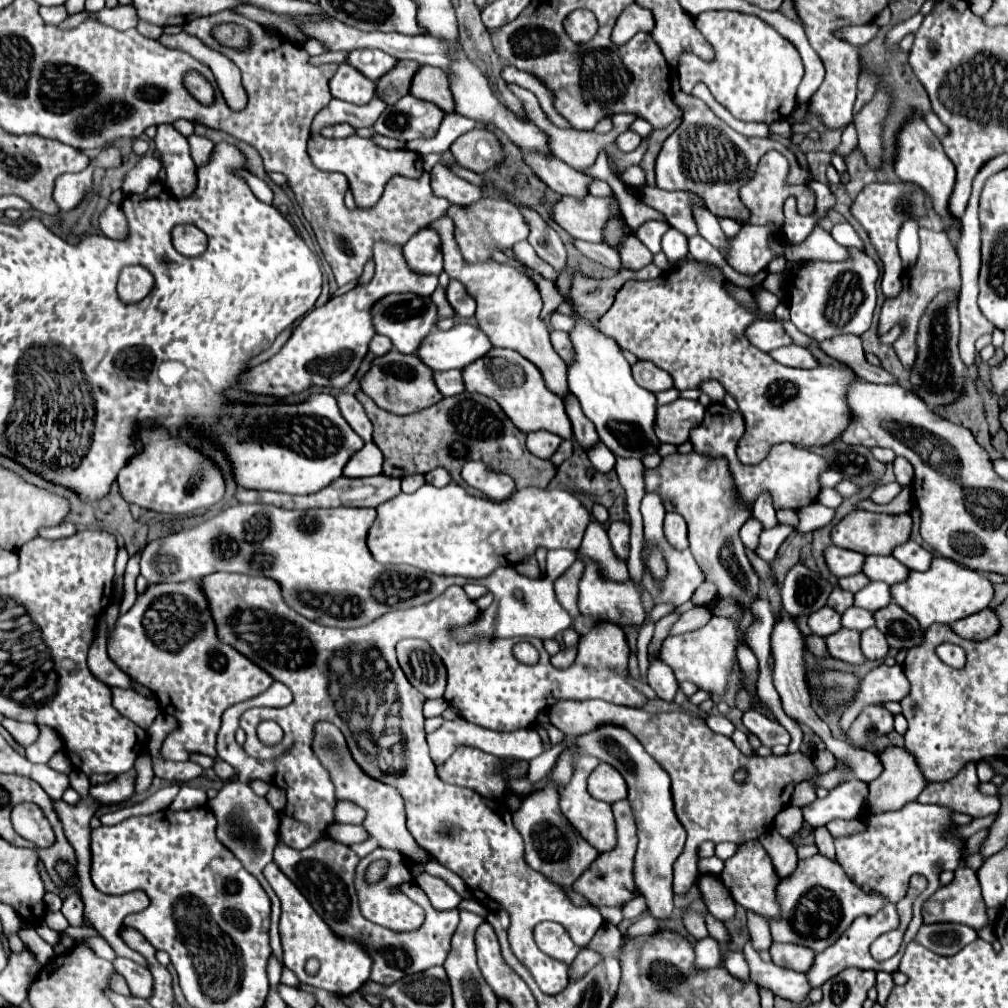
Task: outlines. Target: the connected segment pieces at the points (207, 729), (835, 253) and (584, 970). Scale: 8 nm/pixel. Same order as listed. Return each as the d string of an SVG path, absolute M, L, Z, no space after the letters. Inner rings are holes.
M197 581L149 585L149 589L137 597L135 605L117 619L117 629L111 633L107 653L121 671L153 691L161 713L177 719L177 727L163 741L161 757L165 761L187 761L191 753L215 757L215 735L219 731L221 713L233 703L259 695L273 683L271 675L261 671L247 657L239 655L233 647L215 639L215 625L211 623L211 613L207 611L207 599L199 595Z
M819 225L813 227L809 237L799 243L799 245L789 245L785 249L787 261L815 261L815 259L825 259L825 261L843 261L847 259L847 249L843 249L835 239Z
M587 947L583 951L579 951L579 955L575 957L575 961L569 967L569 981L583 979L583 975L587 975L595 965L599 965L601 959L603 957L599 953L595 953L595 951L587 949Z

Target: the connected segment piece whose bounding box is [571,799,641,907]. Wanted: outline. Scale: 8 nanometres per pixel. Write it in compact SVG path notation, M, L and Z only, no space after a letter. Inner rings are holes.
M621 799L615 801L611 807L617 823L617 847L611 853L599 853L599 857L589 865L587 871L583 871L583 875L571 887L575 893L591 899L593 905L605 905L605 907L625 905L641 895L633 881L633 859L637 851L637 823L631 811L631 803L627 799Z

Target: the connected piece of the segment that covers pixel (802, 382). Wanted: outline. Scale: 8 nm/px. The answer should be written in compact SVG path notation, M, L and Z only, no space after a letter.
M689 261L653 281L627 281L615 295L613 307L603 315L601 327L607 335L615 337L621 349L631 351L639 359L653 361L657 367L673 377L675 389L699 389L703 381L719 381L723 389L737 401L745 419L745 435L739 441L737 455L743 463L759 463L771 445L793 443L801 447L827 445L835 441L849 423L849 409L845 403L847 383L855 379L853 371L839 371L833 367L791 369L775 363L767 353L753 347L743 331L753 321L735 299L723 289L723 273L711 265Z

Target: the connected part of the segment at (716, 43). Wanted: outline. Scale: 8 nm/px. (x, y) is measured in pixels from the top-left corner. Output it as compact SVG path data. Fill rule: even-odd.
M703 11L697 15L697 29L713 45L715 61L705 63L690 52L681 53L677 75L683 93L691 93L697 83L705 83L711 95L741 121L773 123L791 115L803 63L787 39L757 15L737 11Z

